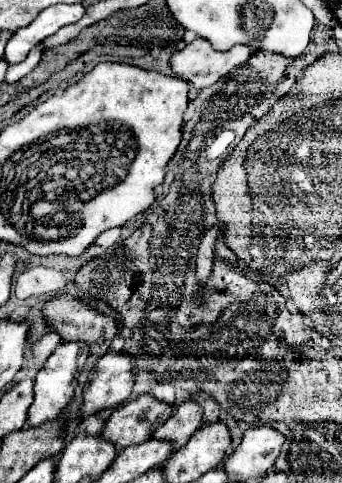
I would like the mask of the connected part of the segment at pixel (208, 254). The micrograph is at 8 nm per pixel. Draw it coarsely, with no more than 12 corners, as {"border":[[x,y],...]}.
{"border":[[220,224],[210,228],[198,248],[196,280],[208,280]]}

